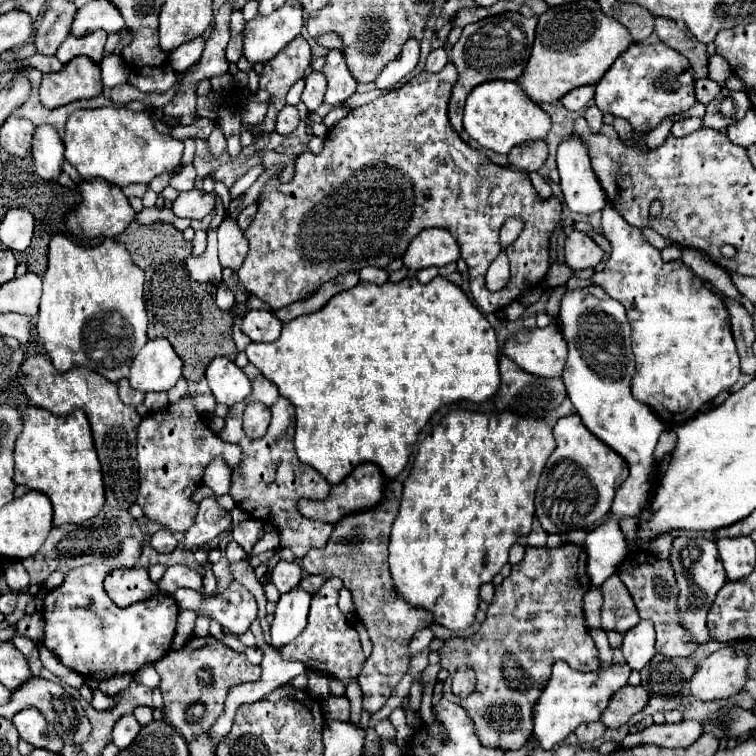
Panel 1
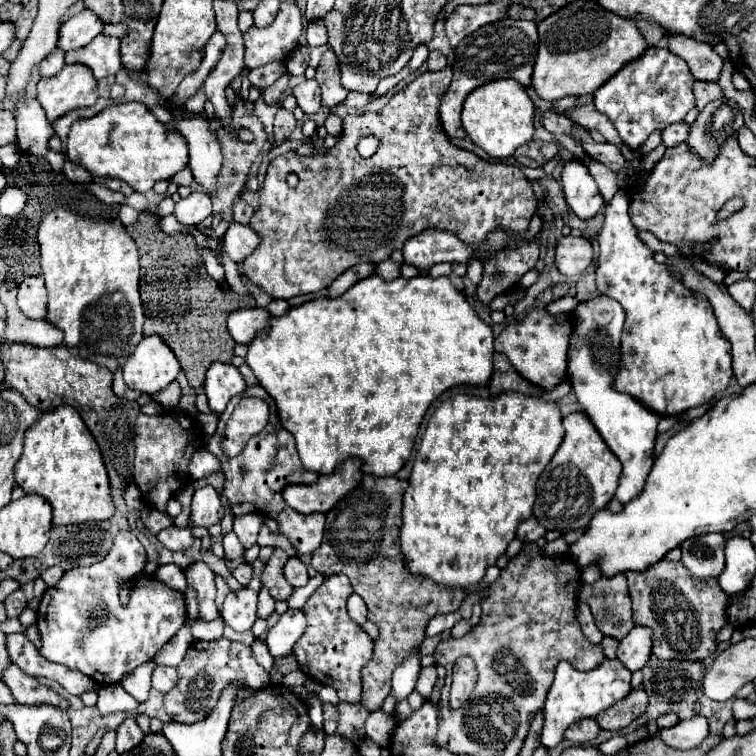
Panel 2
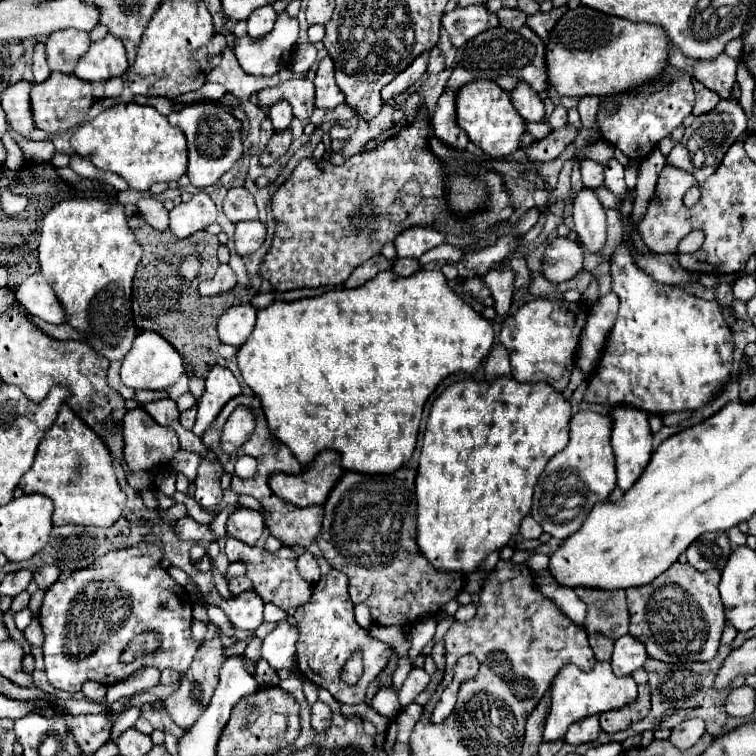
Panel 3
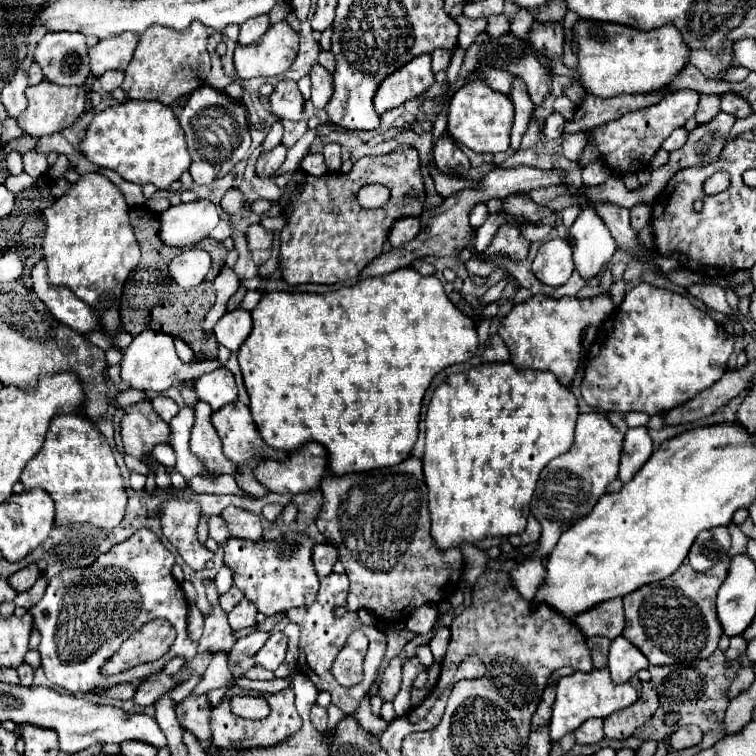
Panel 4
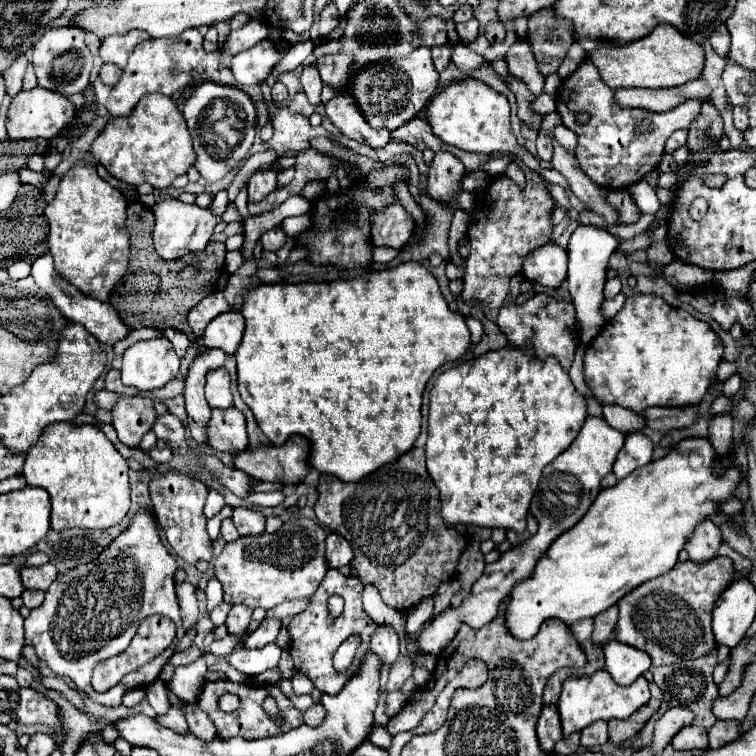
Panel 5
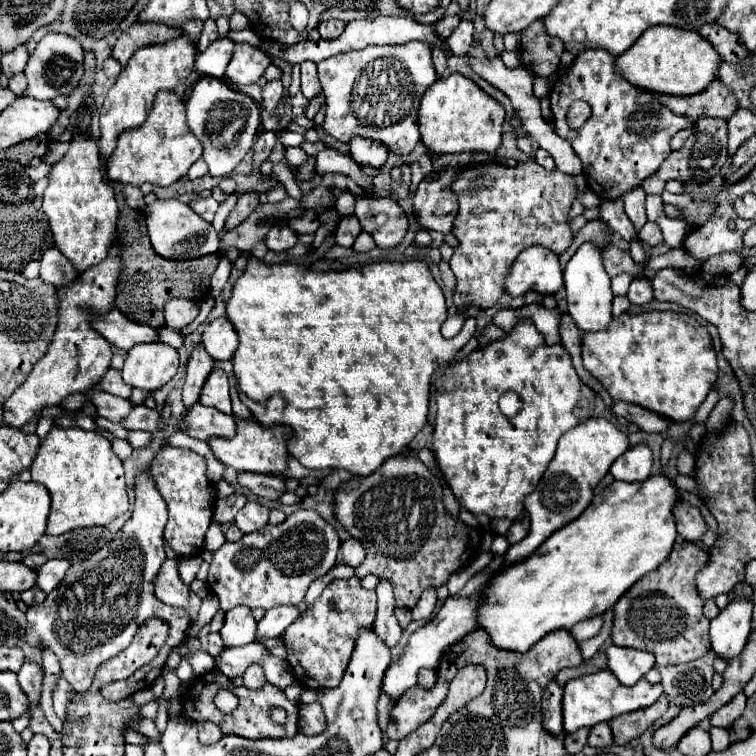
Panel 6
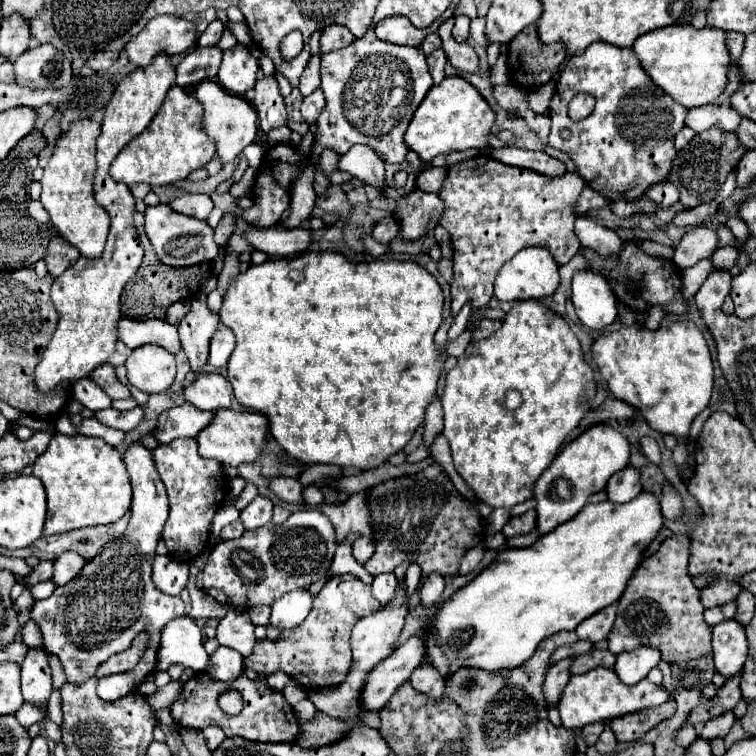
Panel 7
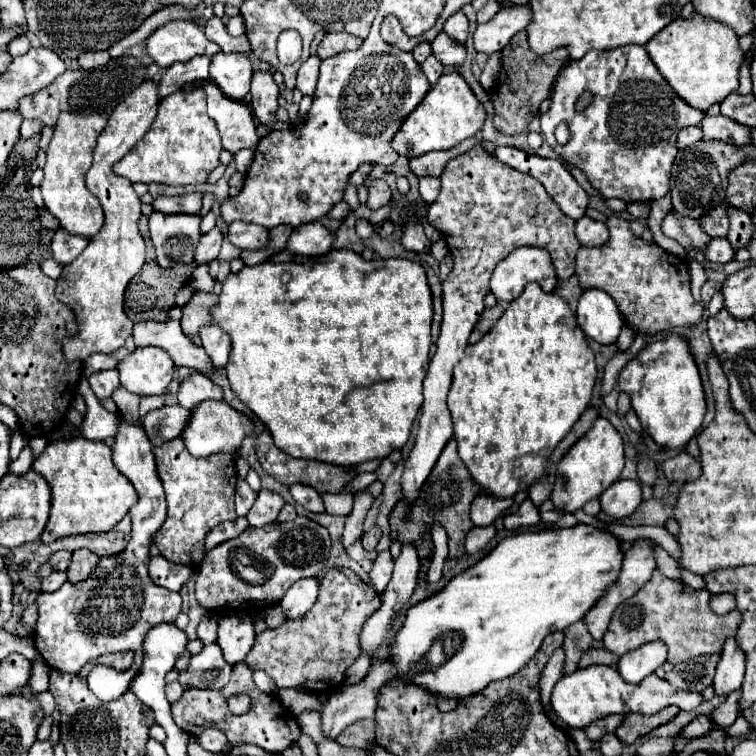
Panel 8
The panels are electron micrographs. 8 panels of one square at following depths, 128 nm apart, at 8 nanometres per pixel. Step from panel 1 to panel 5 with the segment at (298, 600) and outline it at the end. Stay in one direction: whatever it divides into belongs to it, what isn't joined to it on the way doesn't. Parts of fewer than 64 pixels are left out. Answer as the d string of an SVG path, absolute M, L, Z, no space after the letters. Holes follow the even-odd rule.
M268 644L264 648L238 648L228 656L228 662L232 668L236 668L242 674L258 676L270 668L274 668L280 660L280 648L276 644Z

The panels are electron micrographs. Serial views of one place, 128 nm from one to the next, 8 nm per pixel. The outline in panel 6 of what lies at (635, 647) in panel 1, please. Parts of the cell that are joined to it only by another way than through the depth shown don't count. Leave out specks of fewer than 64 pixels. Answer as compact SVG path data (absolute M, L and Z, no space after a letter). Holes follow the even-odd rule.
M610 646L606 654L608 654L610 672L624 686L634 686L650 668L654 668L654 658L650 652Z

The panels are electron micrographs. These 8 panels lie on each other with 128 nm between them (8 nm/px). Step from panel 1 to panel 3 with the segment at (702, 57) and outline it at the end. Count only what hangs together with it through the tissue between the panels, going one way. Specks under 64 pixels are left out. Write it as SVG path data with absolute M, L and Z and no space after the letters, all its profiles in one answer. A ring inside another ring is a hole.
M720 54L716 60L698 60L694 66L694 78L722 100L734 100L730 94L736 82L736 60L726 54Z

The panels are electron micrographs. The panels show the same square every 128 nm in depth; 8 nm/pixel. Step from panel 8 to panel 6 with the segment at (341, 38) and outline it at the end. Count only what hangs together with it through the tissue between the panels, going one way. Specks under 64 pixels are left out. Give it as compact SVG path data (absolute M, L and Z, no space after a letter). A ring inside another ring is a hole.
M322 20L318 24L318 32L324 40L334 40L344 32L344 26L346 26L346 22L342 22L342 20Z

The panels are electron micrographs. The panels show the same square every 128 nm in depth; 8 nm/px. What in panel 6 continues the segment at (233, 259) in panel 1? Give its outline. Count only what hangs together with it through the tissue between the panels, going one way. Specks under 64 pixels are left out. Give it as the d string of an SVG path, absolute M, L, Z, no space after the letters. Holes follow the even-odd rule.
M288 222L272 226L266 236L266 246L274 252L286 252L292 246L296 246L296 242L298 242L298 234L288 226Z

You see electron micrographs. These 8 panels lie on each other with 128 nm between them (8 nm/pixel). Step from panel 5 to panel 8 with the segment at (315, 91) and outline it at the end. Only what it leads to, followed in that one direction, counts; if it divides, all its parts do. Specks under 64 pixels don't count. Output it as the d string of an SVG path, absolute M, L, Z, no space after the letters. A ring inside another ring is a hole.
M312 54L298 70L298 82L296 88L306 94L312 96L316 90L316 80L318 80L318 66L320 66L320 58L316 54Z

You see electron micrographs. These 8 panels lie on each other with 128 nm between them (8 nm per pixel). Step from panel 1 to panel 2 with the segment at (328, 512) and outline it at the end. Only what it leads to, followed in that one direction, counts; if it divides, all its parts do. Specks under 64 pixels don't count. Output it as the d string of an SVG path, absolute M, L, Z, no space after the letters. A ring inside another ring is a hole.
M346 458L336 472L328 476L318 476L316 482L308 486L286 486L284 500L290 508L300 514L314 514L314 512L328 512L348 490L360 484L362 462L358 458Z

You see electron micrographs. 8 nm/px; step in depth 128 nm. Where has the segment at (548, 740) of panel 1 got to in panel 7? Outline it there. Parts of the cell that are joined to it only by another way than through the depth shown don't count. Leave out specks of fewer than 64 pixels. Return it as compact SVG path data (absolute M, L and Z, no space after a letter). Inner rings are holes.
M594 668L586 674L570 678L570 682L562 690L562 696L560 696L556 708L560 712L562 726L572 730L572 728L588 726L592 722L608 722L612 718L618 718L618 716L624 716L630 712L660 706L666 700L670 700L670 694L666 692L666 688L662 684L652 684L648 678L644 678L634 686L626 686L624 682L620 682L620 678L616 676L614 670Z

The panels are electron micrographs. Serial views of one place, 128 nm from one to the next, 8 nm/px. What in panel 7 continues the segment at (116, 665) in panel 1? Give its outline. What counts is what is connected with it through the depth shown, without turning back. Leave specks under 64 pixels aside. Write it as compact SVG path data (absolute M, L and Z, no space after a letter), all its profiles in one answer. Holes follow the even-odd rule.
M132 442L122 460L134 490L126 532L120 540L104 546L72 582L58 586L50 598L36 602L30 616L42 630L44 650L60 660L66 680L72 684L82 684L92 678L104 660L126 650L140 632L146 632L150 640L160 644L164 622L184 616L180 596L164 594L152 586L152 560L168 518L168 496L156 474L152 450L144 448L140 442ZM140 660L134 666L134 670L100 678L96 692L102 700L118 700L118 698L134 692L146 680L146 676L154 670L154 666L156 666L156 660Z

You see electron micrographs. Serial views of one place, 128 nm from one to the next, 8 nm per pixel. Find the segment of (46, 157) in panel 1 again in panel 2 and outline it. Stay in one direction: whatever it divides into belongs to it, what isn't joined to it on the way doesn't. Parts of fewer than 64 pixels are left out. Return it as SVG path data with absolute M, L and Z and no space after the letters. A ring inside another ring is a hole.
M22 96L16 102L16 136L18 146L38 158L44 158L48 152L48 140L54 132L52 124L46 120L46 114L36 98Z

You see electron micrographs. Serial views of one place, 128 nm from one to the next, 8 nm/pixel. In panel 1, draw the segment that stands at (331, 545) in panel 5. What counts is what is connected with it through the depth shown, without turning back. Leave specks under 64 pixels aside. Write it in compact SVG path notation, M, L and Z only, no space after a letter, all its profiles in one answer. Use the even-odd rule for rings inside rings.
M280 560L272 572L272 582L274 586L284 594L292 588L296 588L302 580L302 568L298 562L286 562L286 560Z

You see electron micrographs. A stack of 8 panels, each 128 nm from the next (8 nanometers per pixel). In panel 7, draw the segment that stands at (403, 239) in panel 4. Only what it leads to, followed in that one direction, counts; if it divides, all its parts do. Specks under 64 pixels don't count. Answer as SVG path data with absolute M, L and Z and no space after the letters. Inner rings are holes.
M384 218L382 222L376 224L376 228L372 232L372 236L382 244L392 242L396 238L396 234L398 234L398 224L396 224L394 218Z

